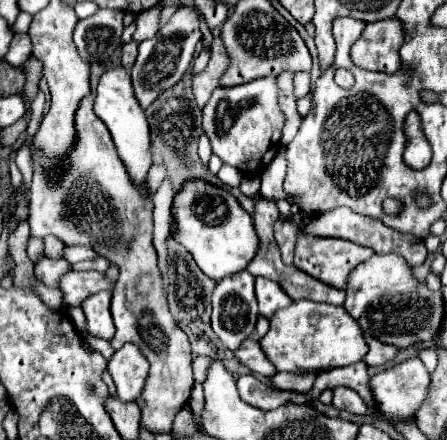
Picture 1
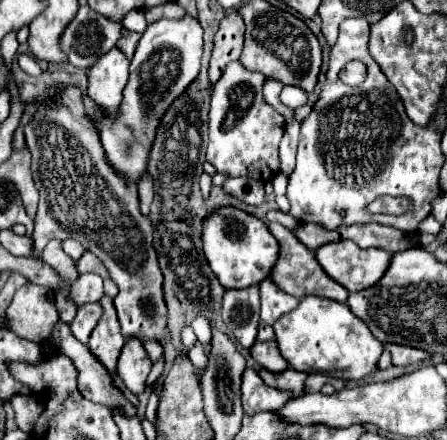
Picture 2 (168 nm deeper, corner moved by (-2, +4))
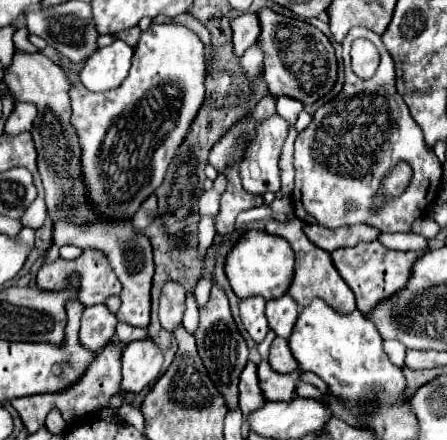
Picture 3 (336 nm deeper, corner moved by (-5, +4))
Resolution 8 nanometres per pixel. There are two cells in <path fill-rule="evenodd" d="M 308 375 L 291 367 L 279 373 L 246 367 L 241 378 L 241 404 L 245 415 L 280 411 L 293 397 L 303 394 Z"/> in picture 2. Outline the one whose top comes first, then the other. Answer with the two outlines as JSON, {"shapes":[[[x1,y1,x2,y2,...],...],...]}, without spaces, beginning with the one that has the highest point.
{"shapes":[[[249,367,244,370,241,378,241,404,245,415,253,416,253,414,258,414,259,412,280,411,280,408,284,407,284,404,287,404,291,399,293,397,290,394,267,386,258,375,257,370]],[[261,368,258,375,267,384,276,390,286,392,292,397,299,397,303,394,304,382,309,375,306,372,299,372,295,368,287,368,284,372,274,373]]]}

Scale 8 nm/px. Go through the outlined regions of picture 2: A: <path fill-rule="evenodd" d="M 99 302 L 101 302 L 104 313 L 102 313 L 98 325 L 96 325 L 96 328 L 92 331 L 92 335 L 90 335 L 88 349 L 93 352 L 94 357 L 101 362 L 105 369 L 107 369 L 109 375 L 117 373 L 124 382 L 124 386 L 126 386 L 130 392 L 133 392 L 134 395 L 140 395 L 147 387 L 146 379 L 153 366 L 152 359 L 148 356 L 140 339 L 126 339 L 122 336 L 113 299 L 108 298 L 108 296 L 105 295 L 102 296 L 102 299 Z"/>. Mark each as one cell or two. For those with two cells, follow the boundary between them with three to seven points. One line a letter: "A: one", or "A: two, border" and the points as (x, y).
A: two, border (127, 339), (116, 361), (117, 372)

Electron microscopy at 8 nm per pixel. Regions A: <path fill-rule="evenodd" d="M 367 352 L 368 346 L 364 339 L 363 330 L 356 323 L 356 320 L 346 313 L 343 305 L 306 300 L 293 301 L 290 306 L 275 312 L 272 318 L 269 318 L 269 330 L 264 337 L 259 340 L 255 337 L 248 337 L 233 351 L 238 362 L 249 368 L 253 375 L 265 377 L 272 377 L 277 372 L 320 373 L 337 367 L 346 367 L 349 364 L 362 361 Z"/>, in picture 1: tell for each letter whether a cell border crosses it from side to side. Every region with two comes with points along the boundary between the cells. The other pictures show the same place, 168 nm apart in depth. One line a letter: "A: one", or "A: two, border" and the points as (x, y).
A: two, border (258, 340), (257, 344), (261, 352), (277, 371)

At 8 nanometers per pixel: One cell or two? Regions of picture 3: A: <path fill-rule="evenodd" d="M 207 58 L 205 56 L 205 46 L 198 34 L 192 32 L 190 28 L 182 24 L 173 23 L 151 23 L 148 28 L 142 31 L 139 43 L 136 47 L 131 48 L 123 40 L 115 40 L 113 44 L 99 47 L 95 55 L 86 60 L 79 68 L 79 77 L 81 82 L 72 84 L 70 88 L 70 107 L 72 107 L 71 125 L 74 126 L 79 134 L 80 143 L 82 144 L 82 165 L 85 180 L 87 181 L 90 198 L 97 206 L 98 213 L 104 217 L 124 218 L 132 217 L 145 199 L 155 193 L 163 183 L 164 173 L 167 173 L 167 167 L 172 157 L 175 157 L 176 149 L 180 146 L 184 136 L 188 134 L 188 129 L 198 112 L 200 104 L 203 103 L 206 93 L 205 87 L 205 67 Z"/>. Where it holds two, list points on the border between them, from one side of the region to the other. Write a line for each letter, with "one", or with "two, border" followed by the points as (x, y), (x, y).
A: two, border (134, 48), (127, 75), (114, 89), (107, 92), (95, 92), (88, 90), (80, 83)

